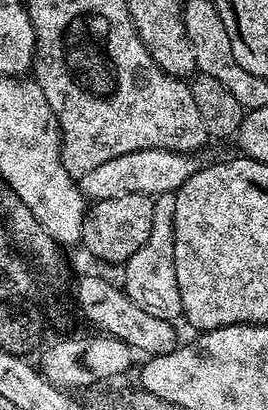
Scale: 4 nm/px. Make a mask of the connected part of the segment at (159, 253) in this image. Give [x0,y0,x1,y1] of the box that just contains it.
[124,193,182,322]

